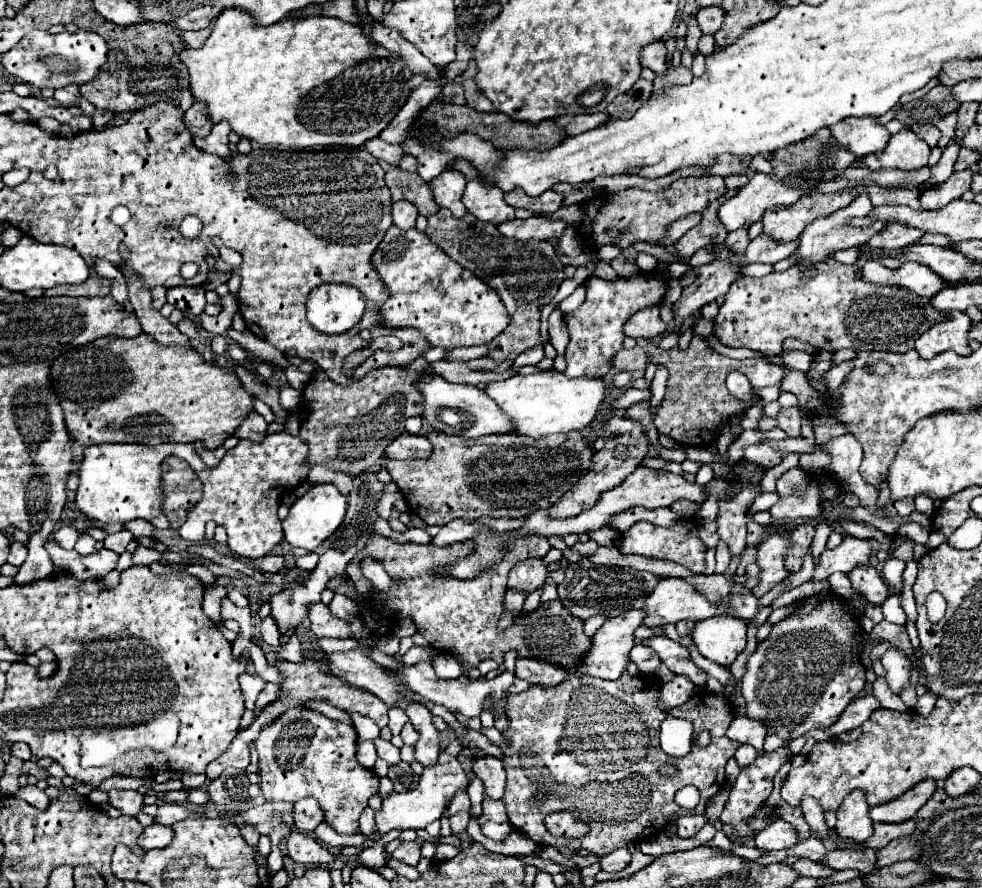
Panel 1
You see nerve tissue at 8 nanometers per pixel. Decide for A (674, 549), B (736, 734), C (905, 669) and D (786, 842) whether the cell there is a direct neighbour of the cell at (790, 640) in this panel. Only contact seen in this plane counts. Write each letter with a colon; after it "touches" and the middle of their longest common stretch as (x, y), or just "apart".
A: apart
B: touches (758, 720)
C: touches (903, 651)
D: apart

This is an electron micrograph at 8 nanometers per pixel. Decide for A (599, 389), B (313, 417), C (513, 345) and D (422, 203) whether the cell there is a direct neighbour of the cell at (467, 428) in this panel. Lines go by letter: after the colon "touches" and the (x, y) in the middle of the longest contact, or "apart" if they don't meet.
A: touches (500, 409)
B: touches (418, 391)
C: apart
D: apart

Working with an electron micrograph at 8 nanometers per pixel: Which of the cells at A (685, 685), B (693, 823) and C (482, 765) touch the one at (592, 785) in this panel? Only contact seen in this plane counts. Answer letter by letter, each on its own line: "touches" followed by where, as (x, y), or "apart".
A: touches (670, 709)
B: touches (697, 813)
C: touches (505, 779)

